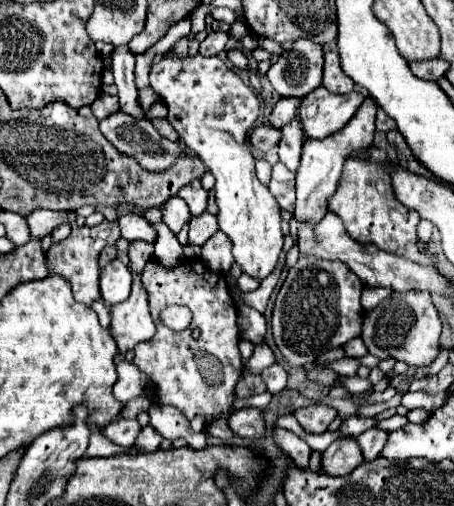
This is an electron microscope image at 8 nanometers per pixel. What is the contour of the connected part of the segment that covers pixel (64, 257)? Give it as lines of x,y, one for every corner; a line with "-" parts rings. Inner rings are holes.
104,219
100,225
94,225
94,227
88,227
88,225
78,227
78,225
74,225
74,227
72,227
72,233
70,233
62,243
52,245
52,247
48,249
50,269
70,281
76,301
90,305
92,301
96,301
96,299
100,297
100,293
98,293
98,273
100,273
98,255
100,255
100,251
102,251
106,245
116,247
118,239
120,239
118,221
108,221
108,219

